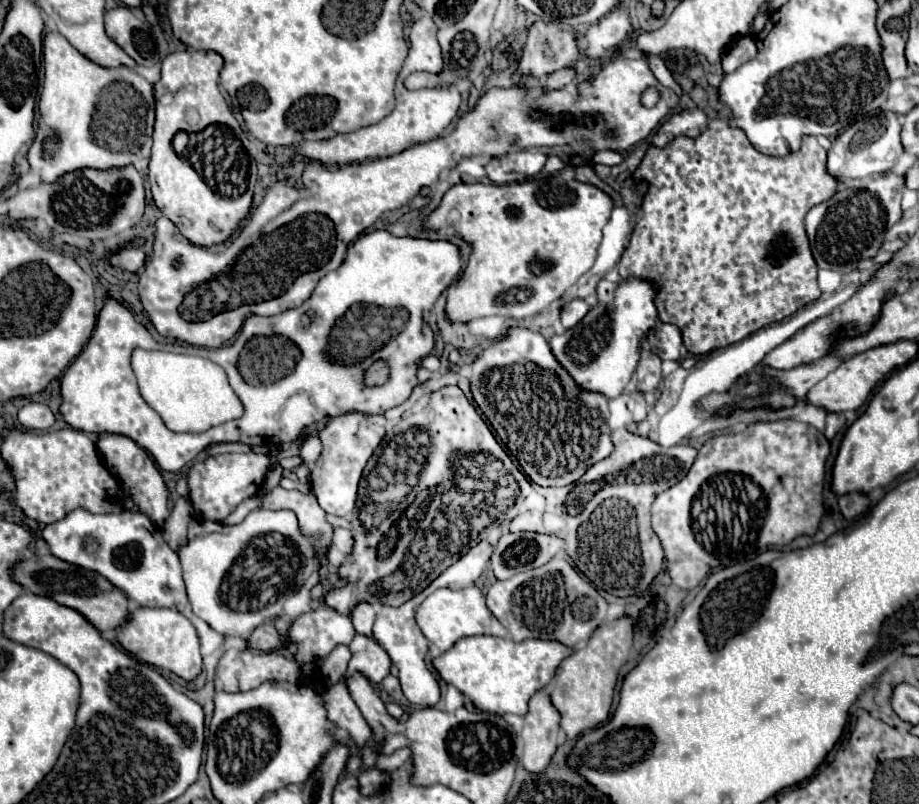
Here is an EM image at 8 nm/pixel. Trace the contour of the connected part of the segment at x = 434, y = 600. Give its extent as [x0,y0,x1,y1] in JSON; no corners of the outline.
[417,587,507,651]

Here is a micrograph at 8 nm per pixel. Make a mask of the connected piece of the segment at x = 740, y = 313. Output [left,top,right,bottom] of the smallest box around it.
[619,121,837,355]

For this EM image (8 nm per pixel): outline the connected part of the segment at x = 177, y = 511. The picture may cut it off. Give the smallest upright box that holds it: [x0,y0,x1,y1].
[163,497,192,551]

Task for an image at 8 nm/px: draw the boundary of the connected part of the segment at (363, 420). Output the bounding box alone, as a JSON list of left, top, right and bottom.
[311,413,387,517]

